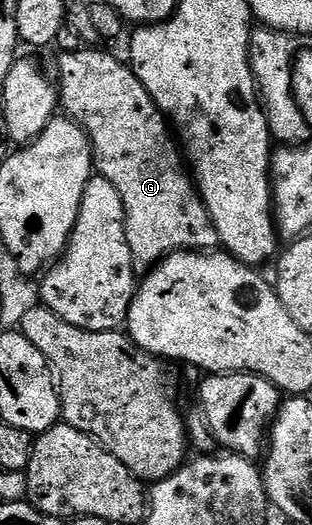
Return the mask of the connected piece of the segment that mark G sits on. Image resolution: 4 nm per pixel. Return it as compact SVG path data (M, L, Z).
M83 48L74 54L59 53L57 57L58 78L56 77L56 89L61 109L64 111L65 117L73 120L83 130L86 137L89 138L94 160L94 170L97 171L101 178L108 180L108 184L112 184L112 188L116 188L116 192L120 192L120 200L124 204L124 212L126 213L128 248L134 257L135 271L149 272L163 258L169 258L171 254L179 252L217 251L220 243L216 228L212 224L212 216L208 212L206 205L202 202L202 198L198 195L198 187L194 185L194 179L188 169L187 163L184 161L183 155L180 153L180 146L176 141L175 135L172 133L171 123L168 121L166 115L163 114L162 109L152 100L152 96L148 96L144 84L140 84L140 80L134 75L133 69L123 59L122 63L120 59L113 58L110 54L105 54L102 48Z

